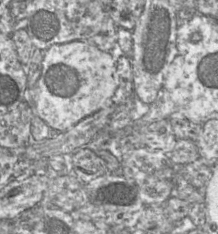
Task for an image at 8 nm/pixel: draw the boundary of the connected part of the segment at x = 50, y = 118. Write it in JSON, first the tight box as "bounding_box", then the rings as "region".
{"bounding_box":[34,40,118,131],"region":[[[79,40],[54,44],[43,52],[42,71],[35,87],[34,115],[39,116],[52,129],[65,131],[83,118],[113,104],[118,88],[116,60],[110,52]]]}

